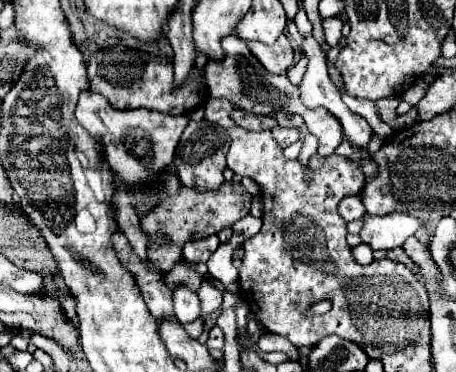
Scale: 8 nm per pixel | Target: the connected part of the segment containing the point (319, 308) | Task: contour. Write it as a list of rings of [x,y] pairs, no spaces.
[[[317,301],[317,303],[311,303],[307,309],[305,309],[305,317],[317,317],[317,315],[325,315],[327,311],[331,309],[331,301]]]

